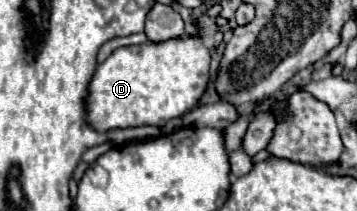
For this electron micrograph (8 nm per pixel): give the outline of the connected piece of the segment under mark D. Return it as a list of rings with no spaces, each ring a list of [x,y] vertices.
[[[182,36],[170,38],[170,42],[146,42],[140,46],[124,46],[110,54],[110,58],[98,64],[96,74],[90,82],[90,94],[86,100],[88,124],[98,130],[110,128],[128,128],[128,126],[164,126],[172,118],[184,116],[188,110],[198,106],[198,100],[206,92],[210,80],[210,50],[204,46],[200,36]]]

